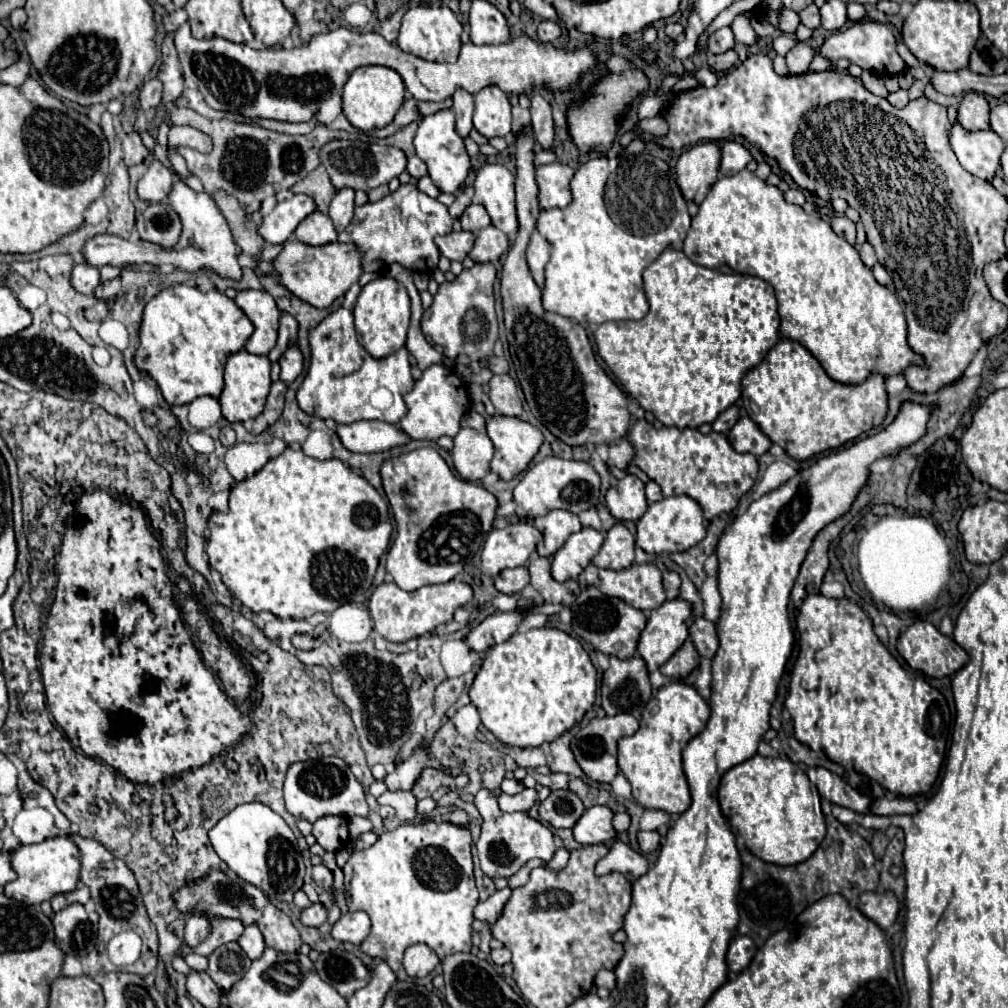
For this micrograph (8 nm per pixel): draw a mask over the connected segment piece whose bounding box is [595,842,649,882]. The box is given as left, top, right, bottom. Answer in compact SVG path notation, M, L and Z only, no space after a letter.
M615 842L611 846L609 854L603 860L599 860L599 864L595 868L595 872L599 872L599 874L621 872L631 882L635 882L637 878L641 878L647 870L649 870L647 858L639 856L639 852L635 852L631 846L627 846L623 842Z

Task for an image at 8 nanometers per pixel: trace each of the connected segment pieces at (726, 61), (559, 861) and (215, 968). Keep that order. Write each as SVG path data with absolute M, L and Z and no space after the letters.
M729 50L729 52L719 54L719 56L713 56L713 54L707 54L707 56L709 56L709 60L707 60L709 68L715 70L715 72L727 72L727 70L731 70L739 62L735 50Z
M560 848L556 851L553 859L550 862L551 868L559 870L567 865L570 857L570 852L565 848Z
M237 942L231 944L223 944L219 946L211 956L209 956L209 968L207 974L211 976L211 980L223 990L231 990L231 986L241 980L245 976L245 972L249 970L251 960L249 956L241 950L241 946Z

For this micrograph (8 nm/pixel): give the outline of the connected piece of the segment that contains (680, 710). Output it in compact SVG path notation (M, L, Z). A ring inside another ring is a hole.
M683 682L661 686L643 708L641 726L635 734L619 740L619 770L633 786L633 798L643 808L657 808L669 814L681 814L691 806L687 778L681 766L681 752L687 742L705 728L709 704L699 692Z

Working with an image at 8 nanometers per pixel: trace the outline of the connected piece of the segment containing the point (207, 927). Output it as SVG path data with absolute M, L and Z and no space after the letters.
M193 914L187 924L185 924L185 944L187 946L197 946L199 942L203 942L207 936L211 934L211 924L205 916L199 916L199 914Z

